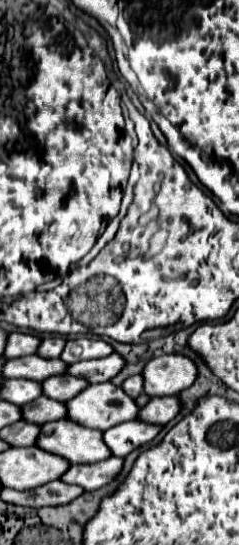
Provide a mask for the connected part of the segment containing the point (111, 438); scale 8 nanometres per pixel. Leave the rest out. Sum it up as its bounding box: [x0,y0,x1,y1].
[103,420,161,456]

